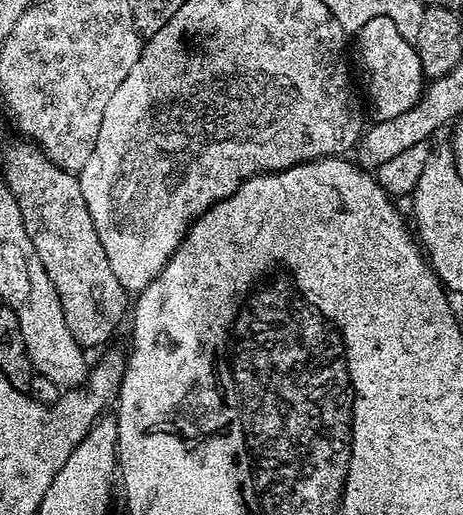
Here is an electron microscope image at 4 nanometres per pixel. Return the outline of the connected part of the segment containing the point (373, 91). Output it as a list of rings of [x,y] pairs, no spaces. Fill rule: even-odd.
[[[380,16],[379,18],[371,18],[371,22],[367,22],[363,25],[363,27],[356,32],[355,40],[357,40],[357,60],[361,63],[361,72],[365,75],[365,92],[364,95],[367,97],[369,95],[369,100],[373,103],[373,108],[378,113],[376,114],[382,120],[390,120],[391,118],[395,118],[399,114],[403,114],[407,110],[411,110],[413,107],[418,104],[421,100],[421,93],[423,91],[423,75],[420,66],[420,58],[417,53],[417,49],[414,48],[414,45],[410,43],[410,41],[405,40],[403,38],[403,34],[399,34],[399,30],[395,26],[395,22],[391,22],[391,18],[387,18],[386,16]]]

